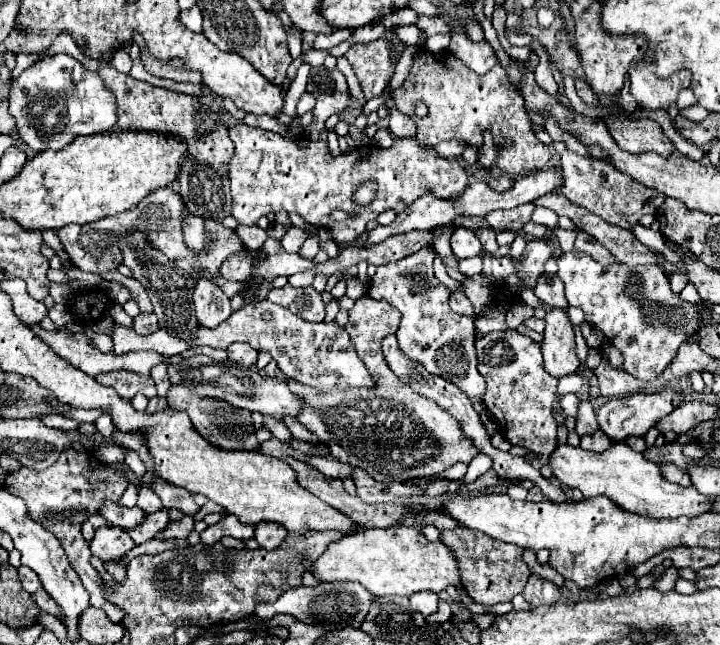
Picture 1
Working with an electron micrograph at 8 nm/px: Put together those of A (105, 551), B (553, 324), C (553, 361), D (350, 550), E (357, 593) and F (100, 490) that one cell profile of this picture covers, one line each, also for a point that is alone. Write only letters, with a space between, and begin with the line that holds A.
A
B C
D
E
F

